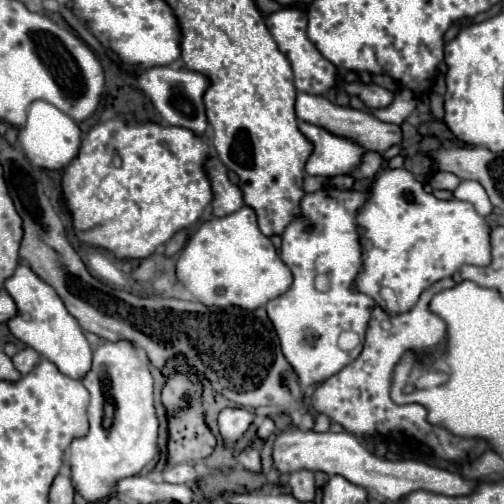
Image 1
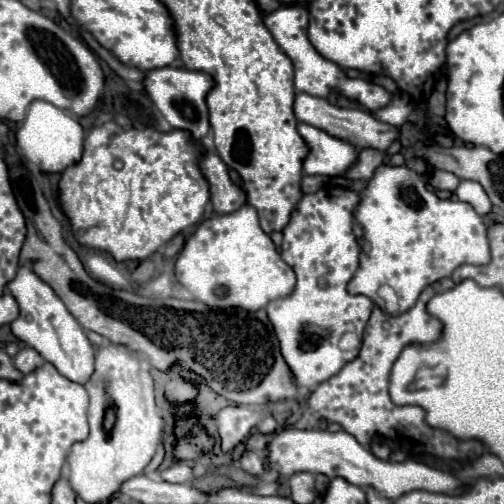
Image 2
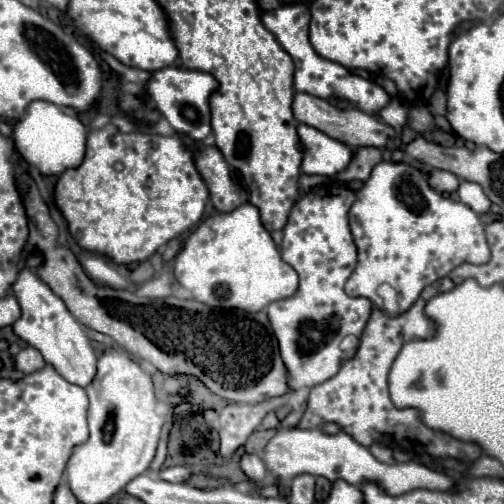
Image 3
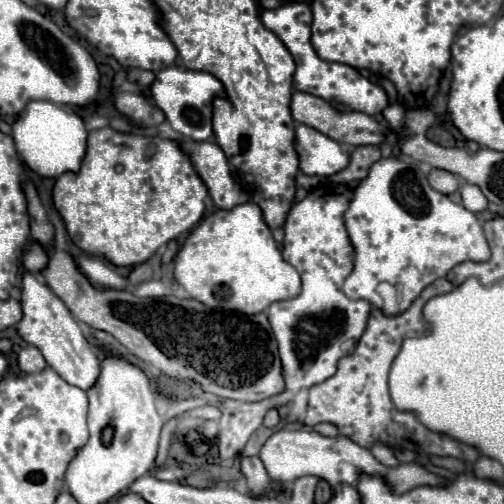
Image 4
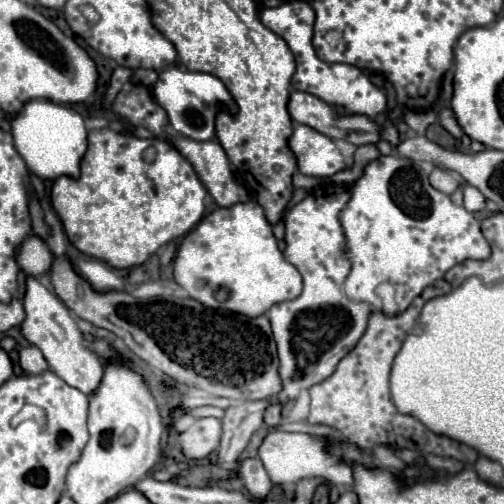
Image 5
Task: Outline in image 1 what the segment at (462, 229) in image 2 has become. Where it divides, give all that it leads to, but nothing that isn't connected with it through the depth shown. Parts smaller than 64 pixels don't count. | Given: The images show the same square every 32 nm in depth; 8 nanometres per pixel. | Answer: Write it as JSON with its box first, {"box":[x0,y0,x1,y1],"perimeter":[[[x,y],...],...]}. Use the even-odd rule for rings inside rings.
{"box":[354,168,492,314],"perimeter":[[[404,168],[384,170],[372,184],[370,198],[358,214],[358,232],[362,236],[362,260],[364,268],[356,278],[354,288],[372,296],[378,306],[388,314],[408,312],[416,306],[420,294],[434,282],[452,276],[460,266],[488,266],[492,262],[490,254],[490,226],[476,214],[470,202],[460,200],[438,200],[422,190],[422,184]]]}

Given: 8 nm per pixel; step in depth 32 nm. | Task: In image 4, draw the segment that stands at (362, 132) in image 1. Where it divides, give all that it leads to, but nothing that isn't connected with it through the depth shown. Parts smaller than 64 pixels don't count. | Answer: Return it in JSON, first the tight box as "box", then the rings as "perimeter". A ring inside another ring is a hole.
{"box":[290,92,390,146],"perimeter":[[[294,92],[290,108],[292,108],[292,116],[294,116],[296,122],[312,126],[312,128],[320,130],[322,134],[330,136],[332,140],[352,144],[352,146],[380,146],[380,144],[386,142],[386,134],[390,132],[390,128],[386,124],[374,120],[372,116],[368,116],[364,112],[356,112],[356,110],[338,112],[326,100],[312,96],[312,94],[306,94],[306,92]]]}

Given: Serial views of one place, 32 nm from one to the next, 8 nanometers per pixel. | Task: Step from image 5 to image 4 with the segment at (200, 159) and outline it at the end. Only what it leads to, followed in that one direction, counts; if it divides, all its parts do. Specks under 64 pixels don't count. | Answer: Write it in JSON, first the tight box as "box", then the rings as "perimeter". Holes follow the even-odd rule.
{"box":[180,140,250,210],"perimeter":[[[182,140],[180,144],[184,144],[184,152],[192,156],[192,164],[196,164],[196,172],[200,172],[216,208],[232,210],[234,206],[250,200],[248,190],[232,180],[228,160],[218,144],[192,140]]]}

